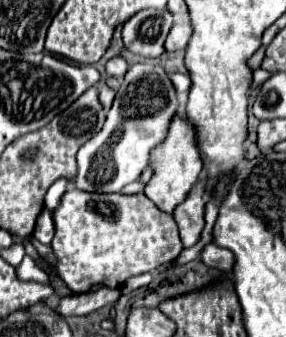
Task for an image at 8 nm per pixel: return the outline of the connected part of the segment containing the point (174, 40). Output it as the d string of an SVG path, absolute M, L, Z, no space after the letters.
M181 22L181 24L173 24L169 36L167 36L167 42L165 42L165 48L167 52L173 52L173 50L183 50L187 46L191 38L191 26L187 22Z

